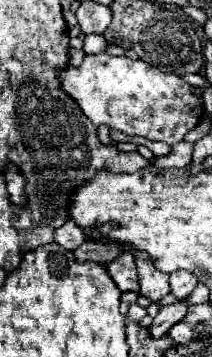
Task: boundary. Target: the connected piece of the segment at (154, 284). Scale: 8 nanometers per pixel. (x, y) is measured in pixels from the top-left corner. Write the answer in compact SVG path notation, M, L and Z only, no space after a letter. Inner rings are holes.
M136 253L136 265L140 275L140 295L150 299L152 303L158 303L170 293L168 287L168 275L154 269L150 257L146 253Z

